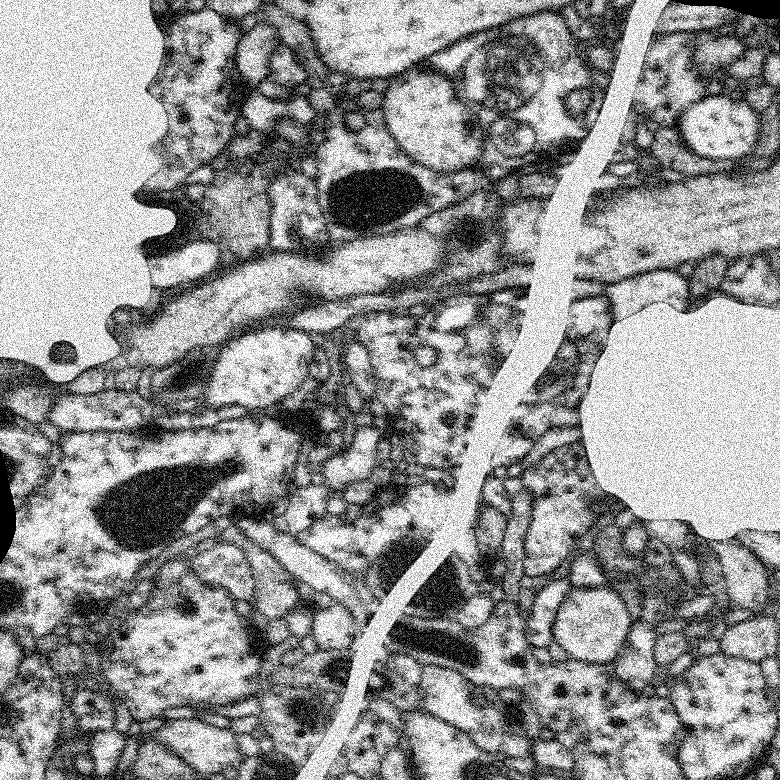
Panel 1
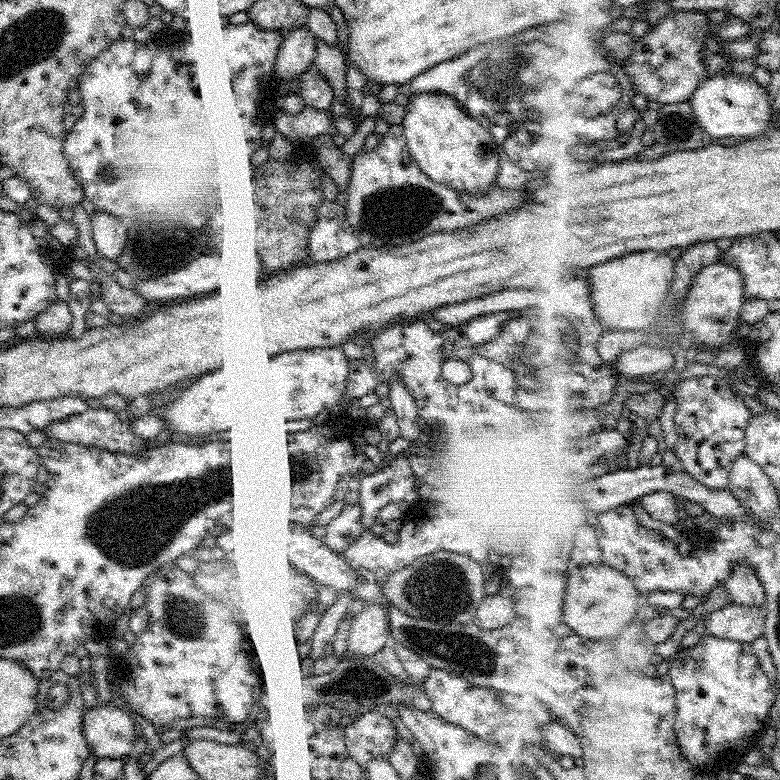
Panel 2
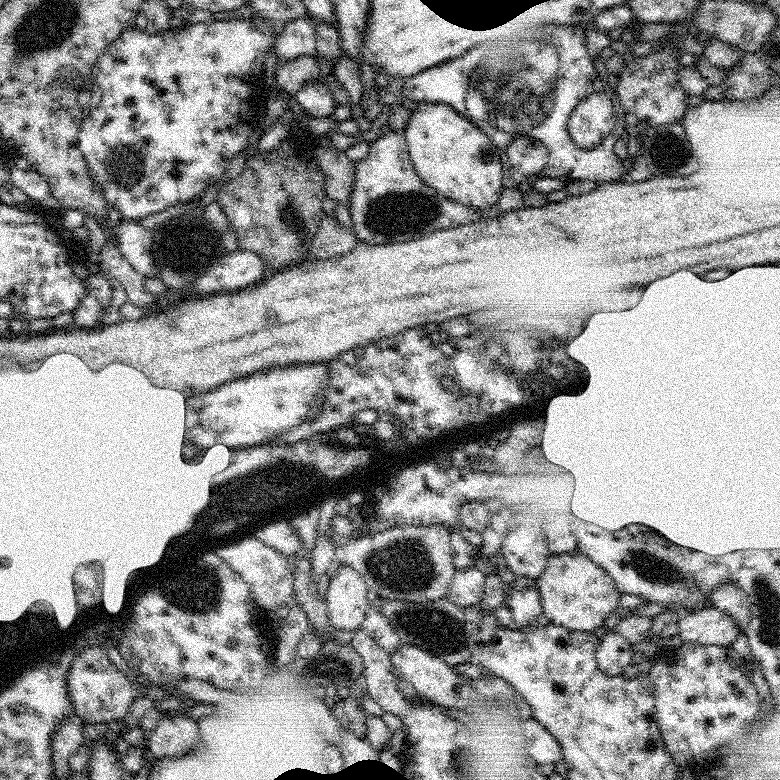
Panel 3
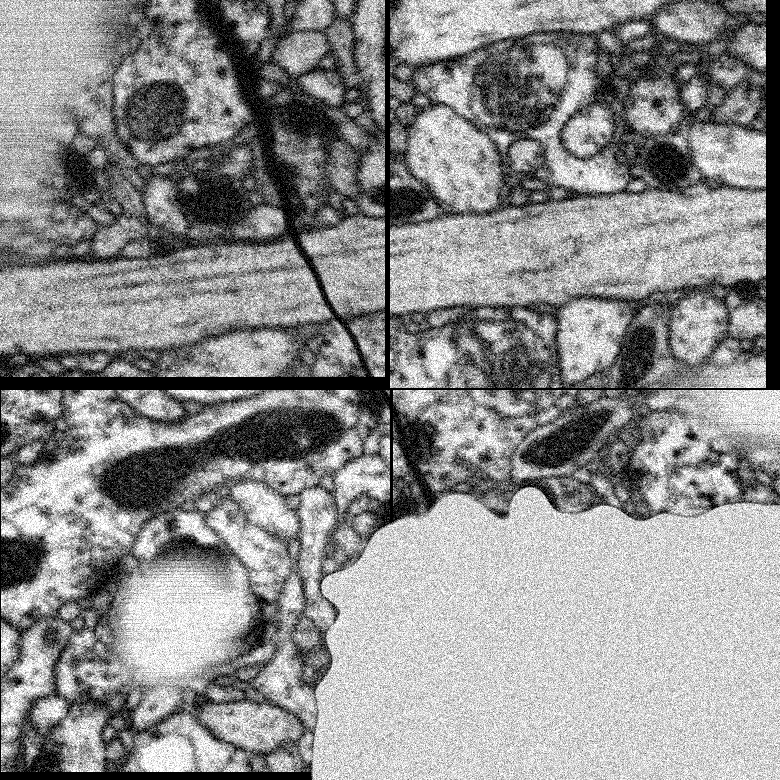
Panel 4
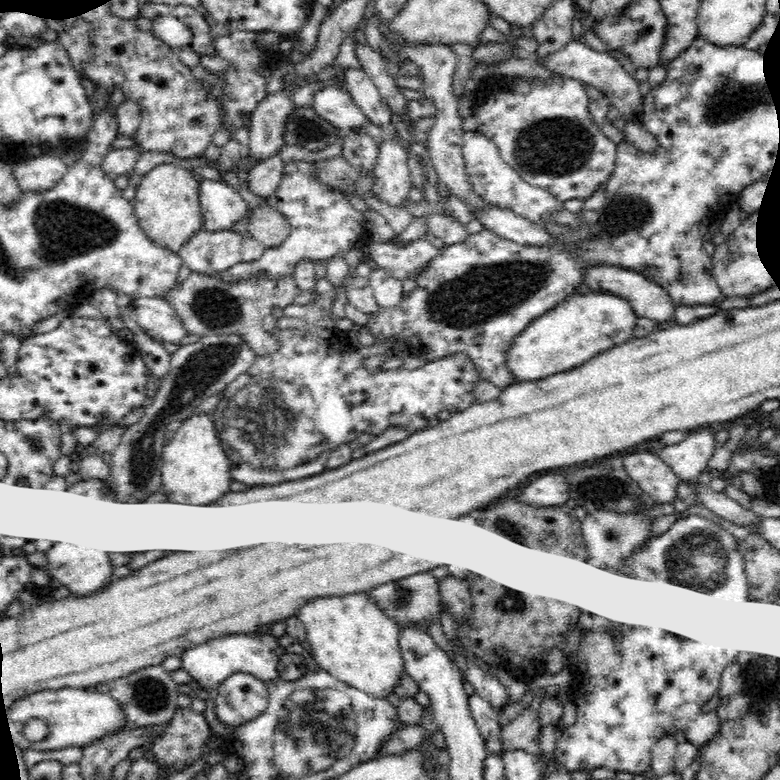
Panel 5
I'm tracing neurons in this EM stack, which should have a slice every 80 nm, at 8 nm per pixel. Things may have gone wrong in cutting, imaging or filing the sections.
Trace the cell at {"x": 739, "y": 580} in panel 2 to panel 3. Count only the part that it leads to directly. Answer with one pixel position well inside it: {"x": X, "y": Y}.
{"x": 729, "y": 597}

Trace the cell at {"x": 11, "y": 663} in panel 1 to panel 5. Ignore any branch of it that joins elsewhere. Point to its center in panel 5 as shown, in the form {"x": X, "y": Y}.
{"x": 734, "y": 3}

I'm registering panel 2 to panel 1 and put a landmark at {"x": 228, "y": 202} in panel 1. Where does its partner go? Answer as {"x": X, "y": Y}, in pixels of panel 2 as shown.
{"x": 260, "y": 219}

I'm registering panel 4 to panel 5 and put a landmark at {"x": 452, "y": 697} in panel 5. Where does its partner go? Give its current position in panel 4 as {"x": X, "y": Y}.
{"x": 375, "y": 88}

